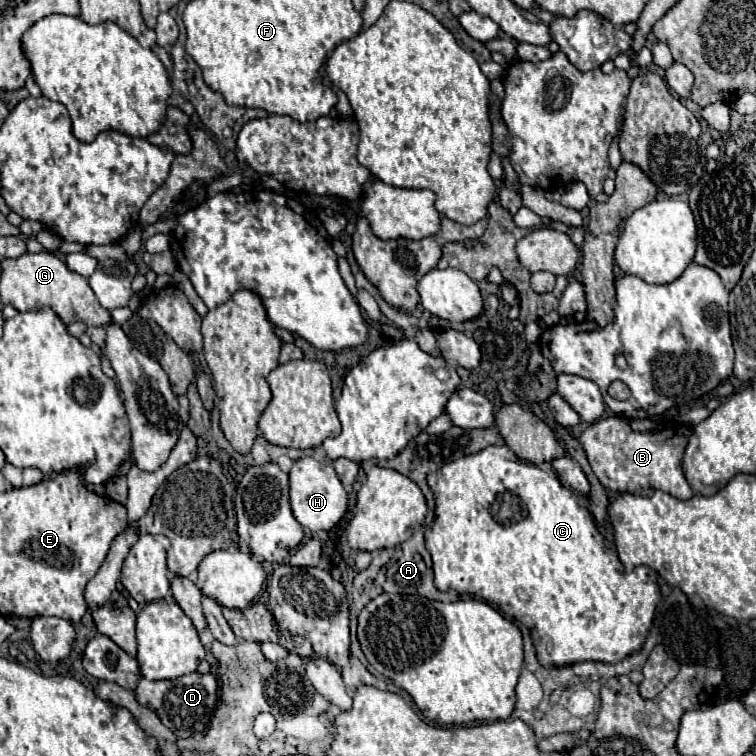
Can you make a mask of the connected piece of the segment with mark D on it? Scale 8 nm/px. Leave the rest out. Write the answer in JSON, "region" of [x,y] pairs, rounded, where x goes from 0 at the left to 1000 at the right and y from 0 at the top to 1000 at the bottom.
{"region":[[[263,889],[245,892],[229,899],[208,899],[208,902],[187,897],[184,910],[179,913],[179,921],[184,931],[202,939],[208,950],[234,976],[250,976],[261,968],[271,968],[271,963],[276,960],[290,931],[290,899],[284,892],[263,892]]]}

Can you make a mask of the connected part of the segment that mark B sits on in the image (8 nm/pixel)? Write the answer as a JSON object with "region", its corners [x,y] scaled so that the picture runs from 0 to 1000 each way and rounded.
{"region":[[[806,550],[782,561],[766,582],[776,598],[787,630],[803,648],[845,656],[861,656],[866,648],[877,648],[898,661],[911,661],[917,656],[917,648],[901,622],[901,606],[911,577],[914,566],[909,563],[898,563],[882,571],[848,574],[837,571],[829,556],[819,550]]]}

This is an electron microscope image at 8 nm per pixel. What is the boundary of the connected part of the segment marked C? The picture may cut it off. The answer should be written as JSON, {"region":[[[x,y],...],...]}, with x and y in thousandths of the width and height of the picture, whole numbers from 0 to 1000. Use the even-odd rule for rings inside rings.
{"region":[[[644,590],[642,595],[636,595],[636,598],[631,598],[631,601],[620,601],[620,603],[612,603],[612,606],[607,606],[607,608],[599,608],[599,611],[594,611],[594,614],[589,614],[581,624],[570,626],[565,630],[566,642],[570,643],[570,648],[573,648],[573,653],[575,653],[575,667],[578,667],[578,672],[574,675],[575,685],[571,694],[562,704],[562,722],[571,738],[571,753],[574,758],[574,772],[583,780],[583,783],[591,783],[594,778],[599,778],[599,780],[604,780],[607,786],[626,786],[626,788],[631,788],[631,791],[639,791],[642,796],[652,796],[652,799],[657,799],[671,815],[676,815],[676,817],[681,817],[681,820],[687,820],[689,825],[694,825],[700,833],[702,833],[702,841],[705,841],[705,852],[708,852],[708,857],[710,857],[710,868],[716,868],[716,878],[724,884],[724,881],[753,881],[753,878],[763,878],[763,876],[776,876],[776,873],[784,873],[784,876],[800,876],[800,878],[813,878],[813,876],[819,876],[819,873],[824,873],[824,870],[829,870],[835,862],[840,862],[840,860],[845,860],[848,857],[848,852],[853,849],[853,844],[858,841],[858,831],[861,831],[861,825],[864,825],[864,815],[866,815],[868,804],[872,799],[872,775],[869,775],[869,759],[866,759],[866,754],[861,754],[858,749],[843,749],[843,751],[837,751],[837,754],[829,754],[827,749],[824,749],[824,743],[819,741],[819,735],[816,735],[816,728],[813,728],[813,720],[811,717],[806,717],[792,701],[790,701],[790,696],[787,696],[787,688],[784,688],[784,683],[782,683],[782,677],[776,675],[776,672],[771,672],[771,669],[766,669],[766,659],[763,659],[763,653],[758,651],[758,648],[753,648],[753,646],[747,646],[742,638],[739,638],[739,630],[737,630],[737,624],[729,619],[729,614],[726,611],[716,611],[716,614],[702,614],[702,611],[694,611],[694,608],[681,608],[684,603],[671,593],[671,590]]]}

